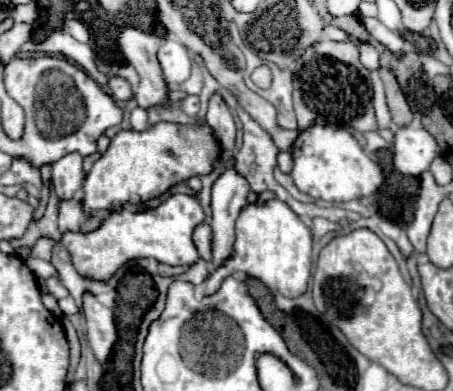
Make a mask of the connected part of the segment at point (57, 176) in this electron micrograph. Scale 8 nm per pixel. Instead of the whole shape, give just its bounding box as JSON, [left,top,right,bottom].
[53,153,83,199]

